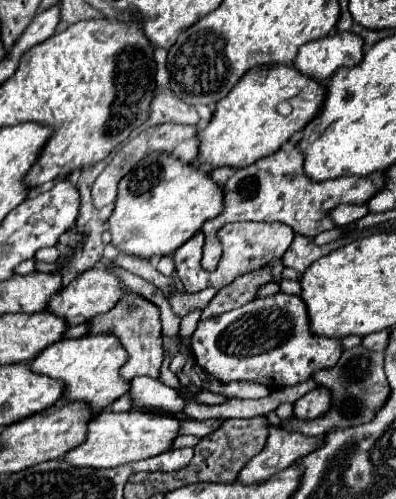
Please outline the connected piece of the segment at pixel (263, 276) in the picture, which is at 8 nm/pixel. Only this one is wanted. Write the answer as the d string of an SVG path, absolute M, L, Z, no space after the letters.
M266 266L258 268L258 270L252 270L252 272L244 274L244 276L238 276L238 280L234 280L226 288L222 288L210 300L210 304L202 310L202 320L210 318L210 316L224 314L224 312L228 312L232 308L238 308L238 306L244 306L244 304L252 302L256 298L258 288L272 282L272 278L274 278L274 274Z

